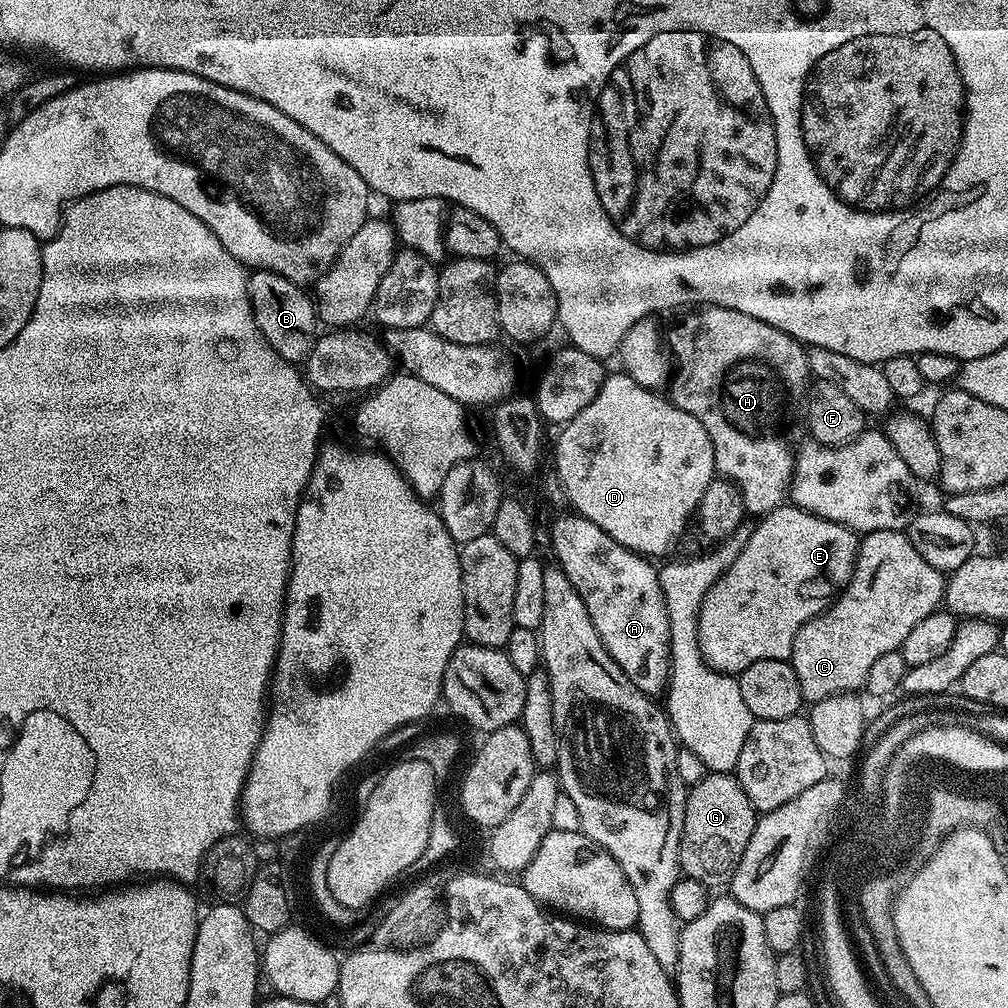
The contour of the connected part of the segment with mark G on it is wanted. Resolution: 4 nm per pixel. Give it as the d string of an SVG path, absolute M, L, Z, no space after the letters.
M709 772L702 778L702 782L687 789L684 798L684 821L680 839L681 873L689 880L702 882L710 890L716 890L719 884L727 885L742 854L746 854L746 846L750 843L750 834L754 834L757 819L755 806L750 802L750 798L746 798L746 790L742 790L732 772Z

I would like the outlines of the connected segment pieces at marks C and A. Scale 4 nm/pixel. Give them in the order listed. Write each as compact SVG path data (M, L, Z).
M878 530L867 533L856 549L856 564L848 585L820 615L802 625L794 638L790 663L794 674L798 674L798 686L802 686L805 701L814 705L822 698L830 698L839 692L863 689L875 659L899 650L906 642L906 634L910 634L922 618L941 607L945 583L945 573L930 566L930 562L918 554L904 532Z
M571 514L556 524L556 541L552 548L556 551L555 559L560 569L570 578L570 586L578 590L578 598L586 606L586 614L590 614L590 622L594 622L594 630L598 630L598 638L602 638L602 646L618 662L618 666L648 696L659 697L668 687L668 675L672 669L670 654L670 618L666 614L666 602L660 585L660 573L657 565L649 557L632 552L626 546L614 542L606 530L594 526L587 518L579 514Z

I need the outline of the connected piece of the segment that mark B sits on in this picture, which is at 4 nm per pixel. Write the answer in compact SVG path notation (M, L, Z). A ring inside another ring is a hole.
M256 270L248 277L248 297L258 330L262 330L266 342L270 342L282 358L294 365L307 361L318 339L316 306L313 297L304 292L307 291L301 285L290 282L290 278L277 272Z

